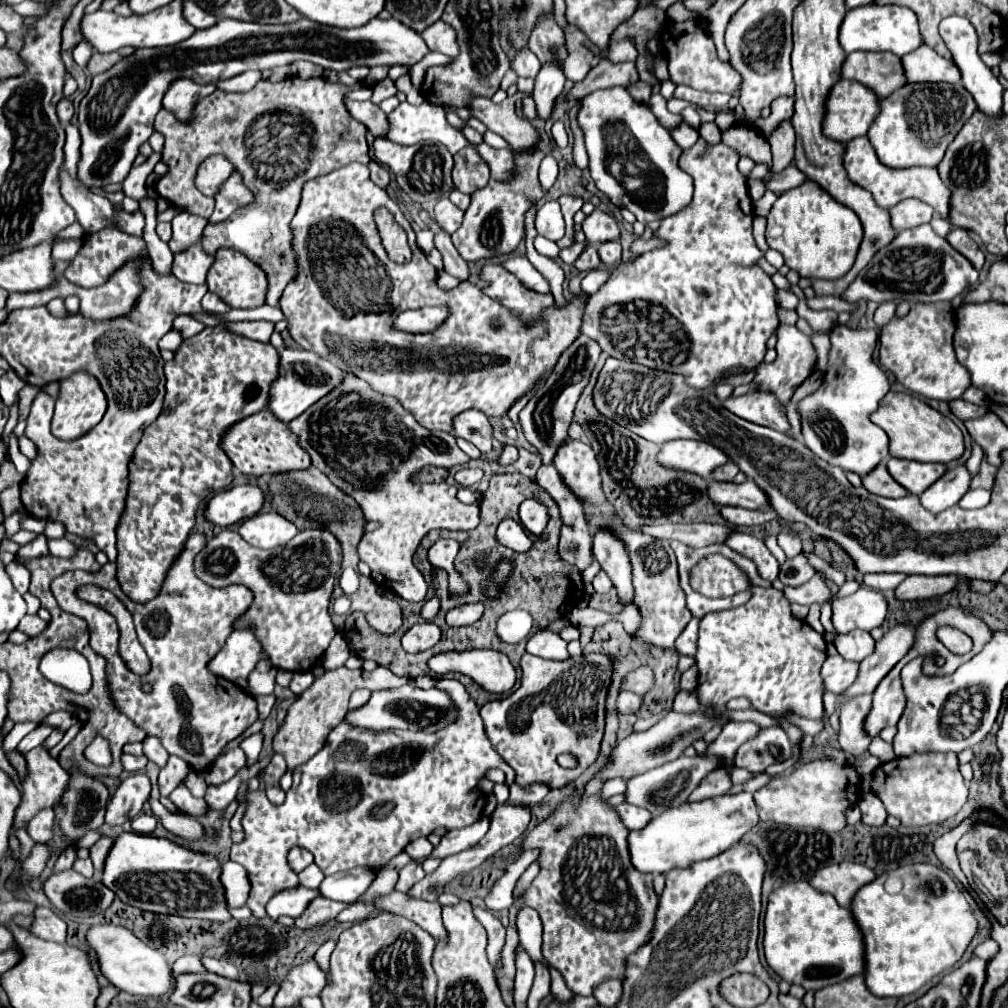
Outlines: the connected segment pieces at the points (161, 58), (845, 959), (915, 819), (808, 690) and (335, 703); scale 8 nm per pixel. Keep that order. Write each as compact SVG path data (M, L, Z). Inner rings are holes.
M221 19L217 25L209 29L195 31L187 41L171 47L155 47L155 49L135 49L133 55L123 57L117 65L107 69L101 75L93 77L89 93L79 103L77 123L81 133L81 161L79 161L79 179L87 187L101 187L109 183L123 183L129 175L131 165L137 157L137 149L141 143L149 139L153 133L153 119L161 109L161 99L167 87L177 79L191 79L195 83L217 83L219 79L235 77L249 69L273 69L281 65L291 65L297 59L311 61L325 69L347 71L351 67L377 67L377 65L395 65L395 63L419 63L429 53L423 37L413 29L405 27L397 19L373 19L363 27L357 29L333 29L309 19L301 19L293 25L261 25L261 23L245 23L237 19Z
M793 883L771 893L765 915L765 959L785 981L803 989L823 989L853 975L863 975L863 933L851 913L837 905L831 893L821 893L809 883Z
M913 753L911 757L895 757L889 763L881 763L873 773L871 791L883 801L889 815L897 817L901 821L901 825L909 825L909 827L941 823L941 821L953 817L967 799L967 785L957 769L955 753Z
M773 587L753 591L753 597L735 609L707 613L701 619L699 627L699 649L697 649L697 667L699 667L699 701L703 705L725 705L733 697L747 697L755 709L767 713L779 721L793 745L799 751L802 731L796 725L785 725L785 713L799 713L809 719L823 717L823 681L821 681L821 665L827 657L827 645L823 635L811 629L805 621L795 619L789 609L789 601L785 599L783 591Z
M379 666L377 671L371 672L363 671L363 669L351 671L347 667L339 667L339 669L333 669L333 671L327 671L323 677L315 679L315 683L309 689L305 689L297 697L297 701L289 707L287 717L285 717L279 733L273 739L273 749L277 753L285 755L285 761L287 761L289 769L295 769L297 765L309 761L315 753L319 753L323 749L329 731L333 731L345 719L347 701L349 701L349 695L355 689L373 687L373 691L383 691L383 689L401 687L407 684L408 681L409 679L399 677L395 673L391 673L389 668L381 666Z

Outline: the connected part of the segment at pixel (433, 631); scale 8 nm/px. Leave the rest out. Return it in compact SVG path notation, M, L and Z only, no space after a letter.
M425 621L425 623L417 623L413 625L405 635L403 635L403 649L407 653L421 653L431 649L433 645L437 645L441 639L441 631L435 623Z

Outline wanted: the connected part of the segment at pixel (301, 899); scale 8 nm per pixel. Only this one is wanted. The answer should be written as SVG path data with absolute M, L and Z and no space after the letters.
M299 887L299 889L289 889L289 891L281 891L277 893L269 903L267 903L267 915L277 921L281 915L289 915L289 917L299 917L305 907L309 905L309 901L313 897L317 897L319 893L307 887Z

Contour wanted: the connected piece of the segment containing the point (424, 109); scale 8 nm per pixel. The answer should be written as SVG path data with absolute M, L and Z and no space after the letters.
M425 101L423 105L415 107L407 103L407 131L405 131L405 145L415 145L423 141L439 141L451 153L455 153L455 145L471 145L461 131L453 129L447 119L445 111L439 105Z

